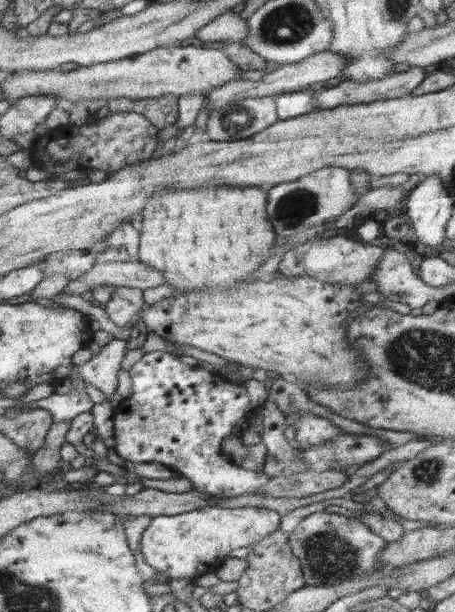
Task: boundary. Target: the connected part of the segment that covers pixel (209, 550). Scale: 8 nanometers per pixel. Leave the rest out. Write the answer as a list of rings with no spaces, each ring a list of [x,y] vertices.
[[[207,507],[193,510],[181,515],[159,515],[149,525],[147,531],[143,534],[141,542],[141,551],[147,563],[157,572],[169,577],[169,579],[187,579],[194,581],[202,575],[212,572],[215,574],[218,567],[233,549],[241,547],[254,546],[275,534],[281,525],[281,515],[277,511],[265,509],[265,507],[243,507],[243,508],[221,508]]]

